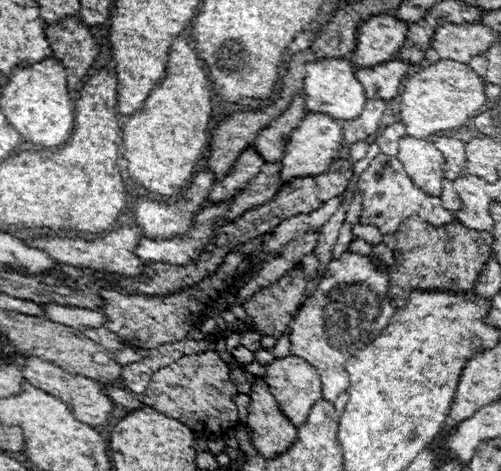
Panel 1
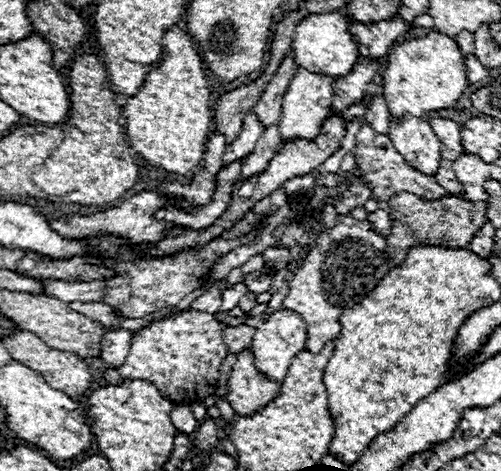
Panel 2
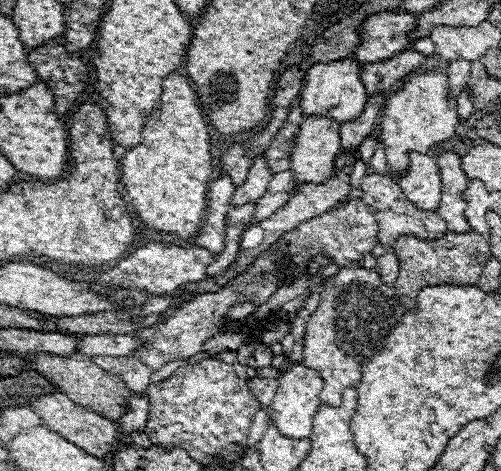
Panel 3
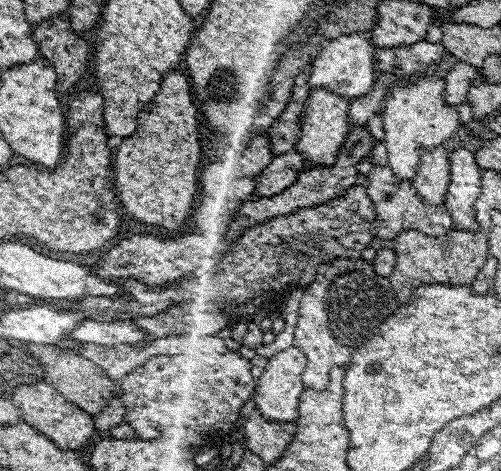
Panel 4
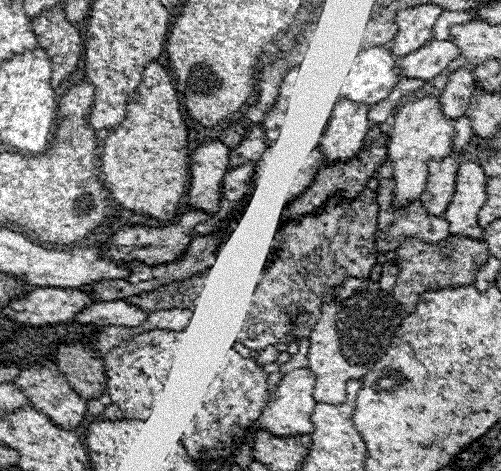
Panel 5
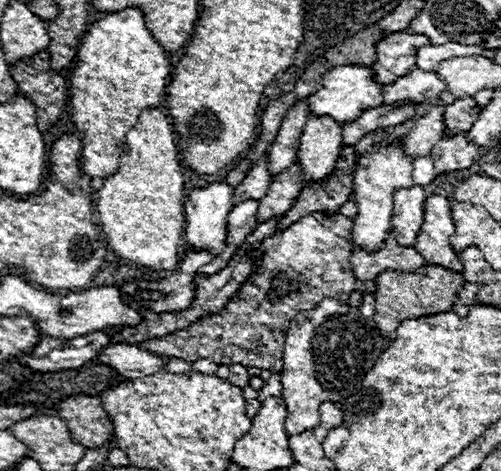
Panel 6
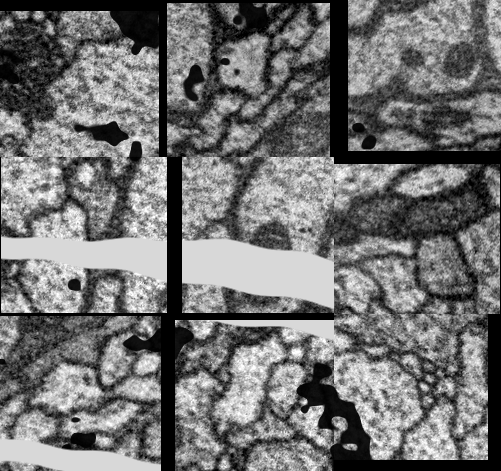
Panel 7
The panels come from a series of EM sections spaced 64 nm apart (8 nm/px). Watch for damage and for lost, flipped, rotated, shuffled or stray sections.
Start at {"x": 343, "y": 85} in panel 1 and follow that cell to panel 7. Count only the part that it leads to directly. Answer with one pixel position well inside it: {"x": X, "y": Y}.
{"x": 69, "y": 387}

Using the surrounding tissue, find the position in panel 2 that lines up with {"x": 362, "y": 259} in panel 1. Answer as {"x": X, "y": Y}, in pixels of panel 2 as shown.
{"x": 357, "y": 220}

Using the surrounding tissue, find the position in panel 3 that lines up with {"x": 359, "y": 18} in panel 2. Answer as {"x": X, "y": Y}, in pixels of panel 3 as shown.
{"x": 359, "y": 65}

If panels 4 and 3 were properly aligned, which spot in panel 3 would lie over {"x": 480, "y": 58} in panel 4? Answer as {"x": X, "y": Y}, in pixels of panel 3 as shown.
{"x": 475, "y": 59}

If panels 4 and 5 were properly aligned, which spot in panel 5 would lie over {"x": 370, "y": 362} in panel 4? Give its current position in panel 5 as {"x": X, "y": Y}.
{"x": 381, "y": 376}

